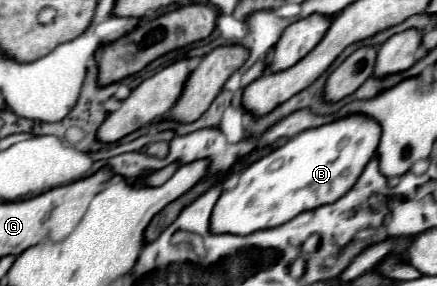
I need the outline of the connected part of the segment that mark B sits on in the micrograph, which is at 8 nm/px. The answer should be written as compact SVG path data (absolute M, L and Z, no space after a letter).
M349 116L349 118L337 120L337 122L313 128L313 130L305 130L305 132L289 138L287 142L279 144L269 154L265 154L265 156L257 158L253 164L245 166L243 172L239 174L237 186L233 190L225 190L221 194L221 198L217 200L213 214L211 214L211 232L217 232L217 234L231 232L231 234L247 236L257 230L281 226L301 212L307 212L317 206L339 200L357 182L365 164L375 154L379 136L381 136L381 128L375 120L365 118L365 116Z

